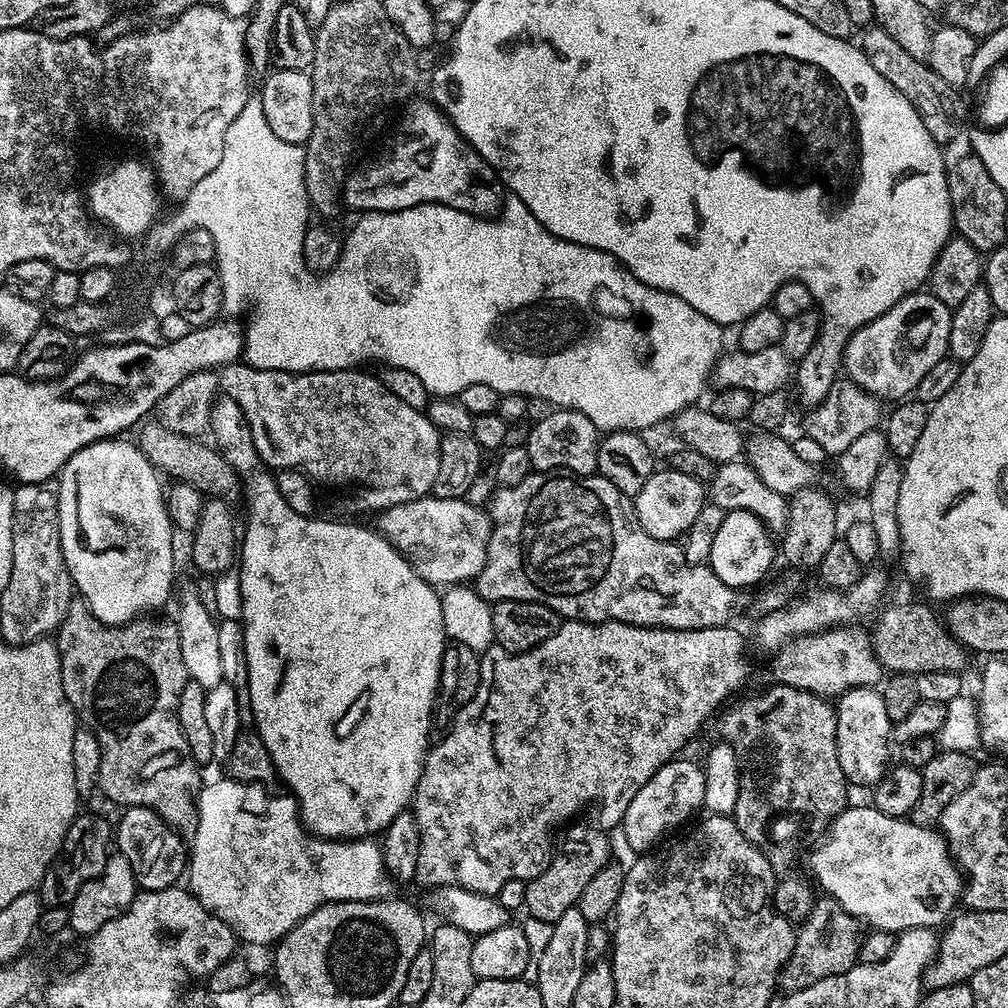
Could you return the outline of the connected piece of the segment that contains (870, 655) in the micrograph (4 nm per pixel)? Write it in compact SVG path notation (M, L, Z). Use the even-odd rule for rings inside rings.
M841 626L826 628L822 632L810 632L806 636L798 636L787 644L779 645L776 657L772 660L772 680L777 684L794 686L798 690L813 692L816 696L839 698L851 688L870 688L879 685L882 680L882 669L872 649L872 638L860 626Z

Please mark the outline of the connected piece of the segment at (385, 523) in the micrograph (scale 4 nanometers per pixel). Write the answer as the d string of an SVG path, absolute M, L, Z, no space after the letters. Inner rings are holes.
M431 494L402 502L393 508L383 509L380 516L374 521L380 535L385 536L392 545L410 562L410 566L420 575L425 582L433 586L451 586L475 581L476 576L484 568L488 561L488 543L492 533L492 519L487 511L476 504L471 504L471 499L451 500L450 498L438 498Z

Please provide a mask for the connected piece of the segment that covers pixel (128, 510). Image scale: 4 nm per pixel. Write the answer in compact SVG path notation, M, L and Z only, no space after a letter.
M109 438L99 440L96 444L86 446L78 450L66 461L64 467L58 473L60 488L56 492L58 502L58 518L60 519L60 541L62 542L62 554L64 565L68 571L68 577L72 580L79 599L87 604L88 609L98 618L98 622L113 626L123 626L131 620L141 619L145 614L152 614L155 608L160 608L168 600L172 592L172 535L174 529L172 519L168 517L168 508L164 505L165 489L160 489L161 473L156 471L155 466L141 454L135 443L127 444L124 438Z

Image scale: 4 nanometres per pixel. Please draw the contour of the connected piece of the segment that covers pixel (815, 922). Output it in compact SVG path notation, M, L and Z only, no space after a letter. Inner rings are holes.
M821 895L813 903L810 914L795 929L796 941L788 963L780 970L779 987L785 993L806 990L822 978L830 978L850 970L860 958L861 921L838 906L830 896Z

